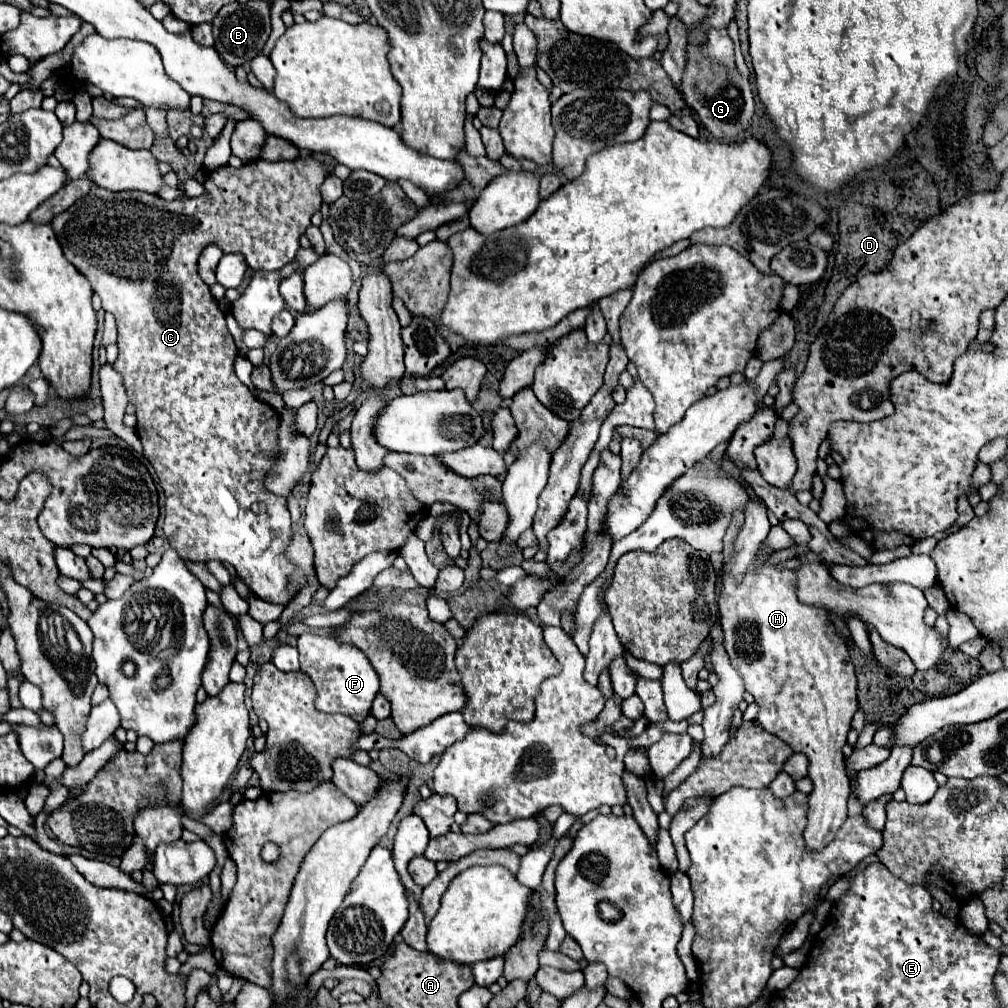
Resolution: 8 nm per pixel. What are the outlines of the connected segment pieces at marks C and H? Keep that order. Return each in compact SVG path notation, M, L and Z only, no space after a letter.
M297 158L297 160L281 160L281 162L265 162L265 160L255 160L249 164L243 164L241 168L231 168L221 166L213 172L207 174L203 188L205 194L197 196L197 198L183 198L183 200L173 200L167 202L155 194L147 194L147 192L139 192L139 190L129 190L129 192L111 192L105 188L97 188L93 186L89 190L89 194L85 198L79 198L71 208L67 208L63 214L59 214L57 218L53 218L51 228L63 248L65 258L91 282L93 292L99 294L101 302L103 302L103 310L111 312L117 320L117 328L119 328L119 358L113 364L123 380L125 380L125 388L127 388L127 396L129 402L135 404L137 408L137 436L143 442L143 450L147 460L153 464L161 488L165 492L165 522L163 522L163 532L165 538L169 540L171 548L177 550L177 554L181 558L193 560L193 562L207 562L207 560L219 560L219 562L227 562L235 568L237 576L249 586L249 590L259 596L265 602L271 604L281 604L281 606L289 606L289 602L295 598L293 592L287 590L289 578L295 572L295 566L289 562L289 558L285 556L285 548L289 546L291 538L293 538L293 530L291 530L291 518L289 518L289 510L287 510L287 500L283 496L275 496L269 490L265 490L263 482L267 478L267 474L273 468L273 454L277 454L277 430L279 430L279 414L275 408L271 408L269 404L257 400L251 396L251 392L241 384L241 380L235 376L235 358L239 356L237 346L231 338L231 334L227 332L225 326L225 316L219 310L217 300L213 298L211 290L207 284L201 284L201 278L197 274L197 258L201 254L201 250L209 244L219 246L221 250L227 252L241 252L247 256L247 264L253 270L265 270L265 272L273 272L273 270L281 270L285 264L289 264L297 250L299 250L299 238L305 234L307 226L311 224L311 216L319 210L321 206L321 192L319 186L325 180L327 172L323 168L321 162L317 162L315 158Z
M765 562L759 572L751 566L745 580L735 584L725 574L719 596L721 628L725 632L725 650L733 662L733 668L745 680L745 690L753 694L759 712L757 722L771 734L779 736L789 744L793 752L801 752L809 758L809 778L813 792L809 794L807 826L805 826L805 848L825 848L847 820L847 800L851 794L851 782L843 768L843 744L851 728L851 718L857 710L857 678L843 638L829 626L829 616L821 608L805 606L795 594L795 574L791 570L777 570Z

